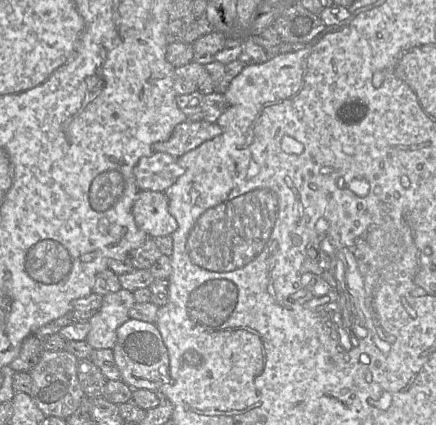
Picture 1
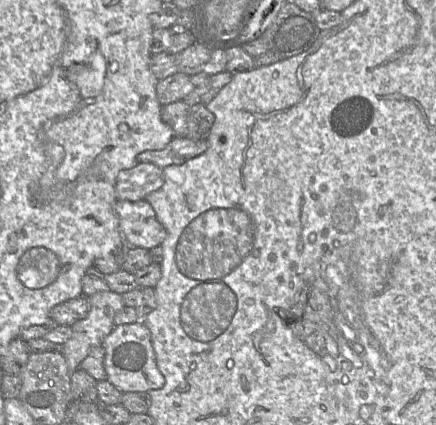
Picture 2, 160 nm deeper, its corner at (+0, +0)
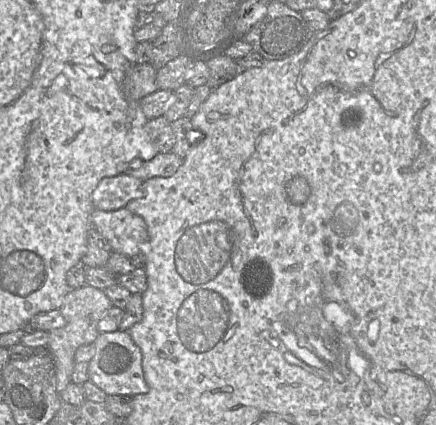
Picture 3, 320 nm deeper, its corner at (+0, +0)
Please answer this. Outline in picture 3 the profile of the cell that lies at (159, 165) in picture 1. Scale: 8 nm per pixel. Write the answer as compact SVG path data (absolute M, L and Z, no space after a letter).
M127 173L103 178L92 194L94 209L115 211L142 197L143 181Z

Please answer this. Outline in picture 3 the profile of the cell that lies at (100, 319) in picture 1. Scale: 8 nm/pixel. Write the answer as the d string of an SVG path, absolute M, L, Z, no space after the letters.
M85 285L77 289L70 289L66 294L60 311L66 320L65 326L49 331L47 349L55 361L57 385L60 394L69 383L74 368L74 357L78 347L94 343L99 336L98 322L113 306L103 290Z

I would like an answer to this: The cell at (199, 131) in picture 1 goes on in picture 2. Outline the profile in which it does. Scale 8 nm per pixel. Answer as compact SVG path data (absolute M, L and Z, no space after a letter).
M174 137L161 150L144 151L137 156L138 163L153 163L162 169L171 165L180 165L204 153L208 148L207 140L191 140L186 137Z

